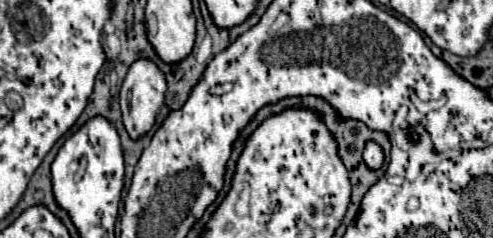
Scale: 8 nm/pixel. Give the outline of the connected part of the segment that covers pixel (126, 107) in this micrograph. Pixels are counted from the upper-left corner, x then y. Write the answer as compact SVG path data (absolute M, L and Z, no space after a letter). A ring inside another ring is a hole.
M136 60L130 66L130 70L128 70L128 74L122 82L122 88L120 88L122 120L124 120L124 126L126 126L126 132L130 134L132 140L138 140L152 130L152 126L156 124L158 110L164 104L164 94L166 94L166 78L158 70L158 66L150 60Z

